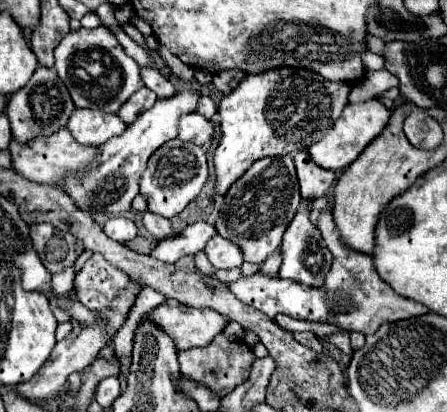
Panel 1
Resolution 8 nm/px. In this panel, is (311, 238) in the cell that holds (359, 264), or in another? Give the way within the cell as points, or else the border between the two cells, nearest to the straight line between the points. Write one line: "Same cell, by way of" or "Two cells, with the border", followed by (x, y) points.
Two cells, with the border (278, 276), (295, 281), (295, 283), (307, 285), (307, 287), (323, 287), (327, 273), (332, 265), (332, 253), (323, 241), (318, 227)

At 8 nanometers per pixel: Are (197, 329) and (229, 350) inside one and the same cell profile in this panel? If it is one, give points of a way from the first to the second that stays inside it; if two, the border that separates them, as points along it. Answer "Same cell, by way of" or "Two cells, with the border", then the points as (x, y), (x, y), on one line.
Two cells, with the border (178, 350), (187, 350), (195, 347), (207, 346), (209, 345), (209, 343), (211, 343), (213, 339), (215, 339), (217, 335), (223, 334)

